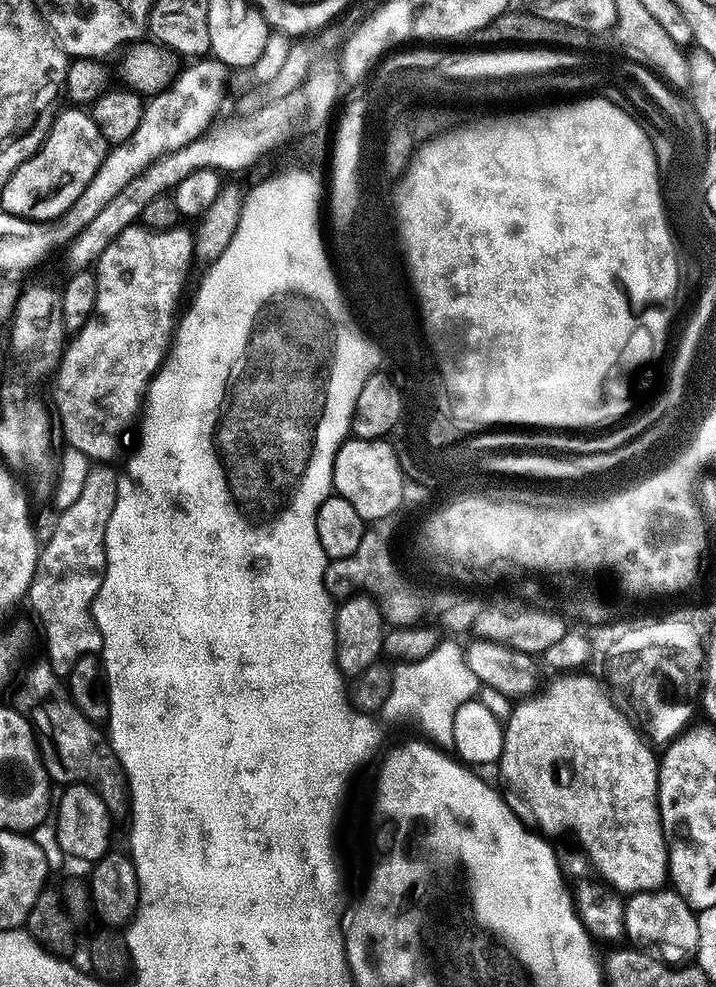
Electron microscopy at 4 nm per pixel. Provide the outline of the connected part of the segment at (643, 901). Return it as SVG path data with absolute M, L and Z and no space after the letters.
M674 890L633 892L624 900L625 937L633 945L651 950L665 964L684 966L695 957L698 950L696 918L697 913Z

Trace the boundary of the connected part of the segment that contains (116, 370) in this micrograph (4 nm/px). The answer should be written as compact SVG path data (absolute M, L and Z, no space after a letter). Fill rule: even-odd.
M129 226L96 259L98 298L86 326L67 341L66 356L76 364L101 364L104 368L112 364L112 372L60 370L54 376L58 426L69 446L80 452L76 454L81 457L92 462L115 461L124 431L137 423L148 385L159 372L174 339L176 303L184 288L188 266L193 262L194 236L184 226L165 232Z

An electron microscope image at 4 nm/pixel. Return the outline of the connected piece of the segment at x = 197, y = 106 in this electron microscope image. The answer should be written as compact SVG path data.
M202 58L189 64L192 65L185 71L183 69L166 89L156 93L145 103L138 129L127 141L119 141L109 149L102 166L95 171L94 178L67 208L66 213L78 222L80 231L88 226L106 203L116 198L142 170L163 156L187 149L213 125L214 116L226 94L230 68L215 58Z

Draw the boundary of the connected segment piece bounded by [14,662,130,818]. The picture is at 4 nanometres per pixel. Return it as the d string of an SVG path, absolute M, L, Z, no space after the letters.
M41 662L33 666L28 684L21 686L14 704L32 721L49 781L56 783L57 780L60 786L85 784L98 793L102 802L106 802L113 818L129 815L128 779L120 759L114 754L105 729L86 718L86 714L82 714L82 710L78 710L78 706L72 703L72 695L68 693L65 681L51 664Z

